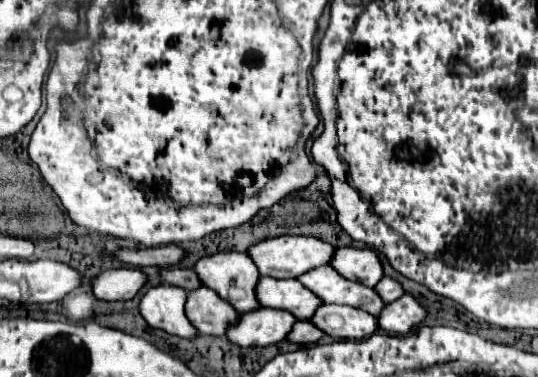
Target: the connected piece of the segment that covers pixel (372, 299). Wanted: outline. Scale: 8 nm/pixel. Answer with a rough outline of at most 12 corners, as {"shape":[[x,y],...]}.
{"shape":[[328,264],[296,280],[324,304],[374,316],[384,308],[372,288],[340,278]]}

